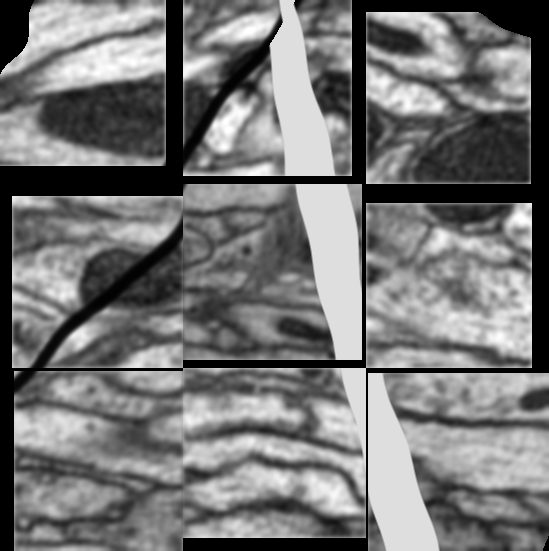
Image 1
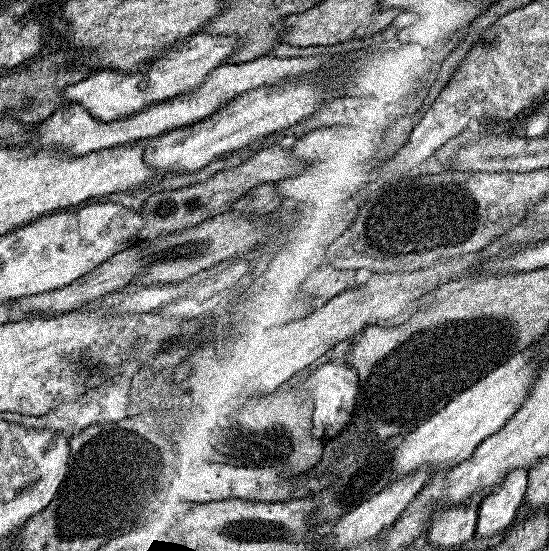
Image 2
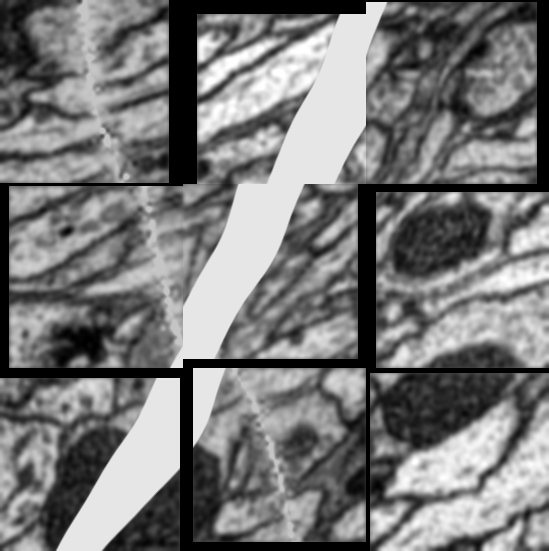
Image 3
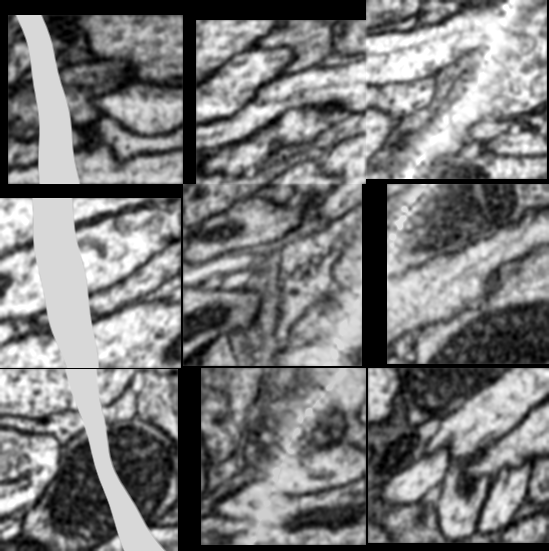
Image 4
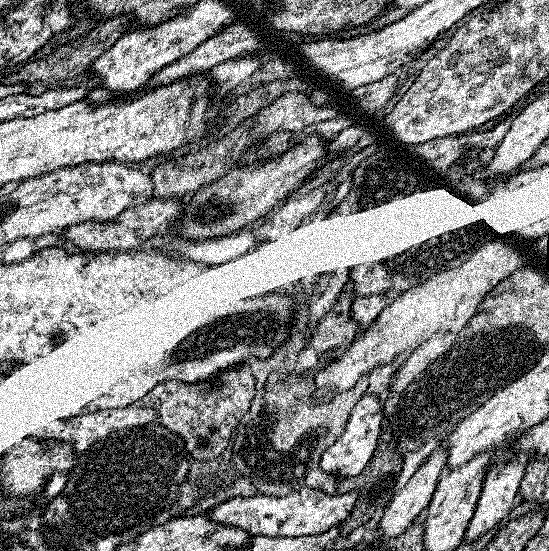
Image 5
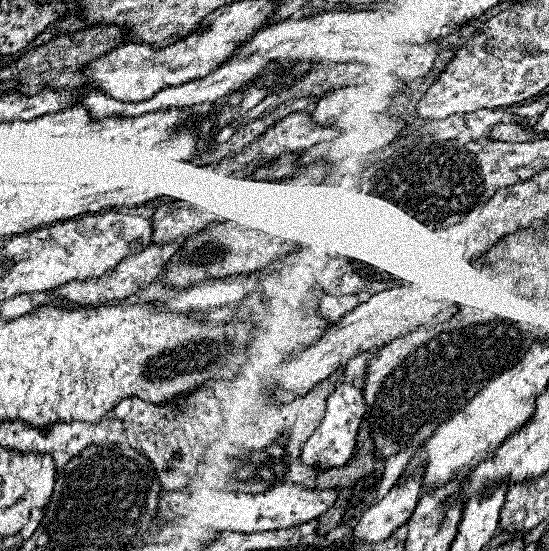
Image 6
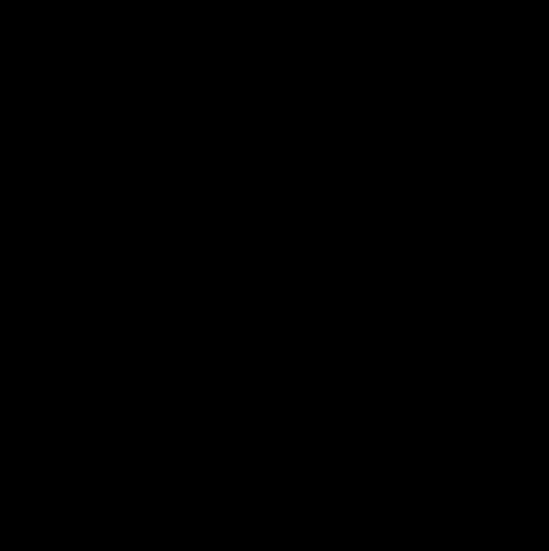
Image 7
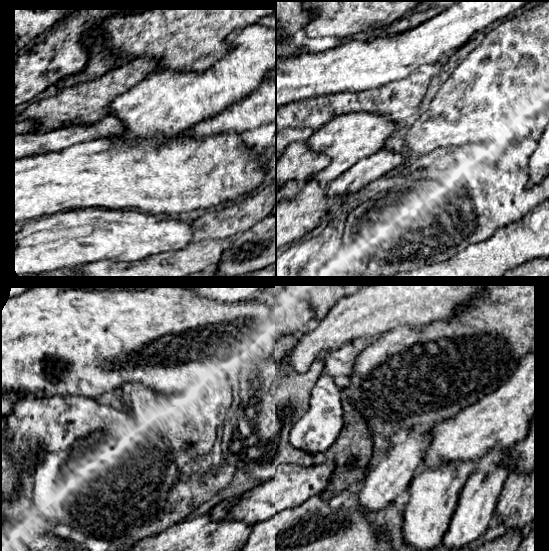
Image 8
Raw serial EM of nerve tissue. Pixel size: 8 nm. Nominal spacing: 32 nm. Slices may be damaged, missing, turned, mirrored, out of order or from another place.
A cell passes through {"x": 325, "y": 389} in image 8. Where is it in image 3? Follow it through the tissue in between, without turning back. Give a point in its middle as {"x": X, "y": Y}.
{"x": 357, "y": 383}

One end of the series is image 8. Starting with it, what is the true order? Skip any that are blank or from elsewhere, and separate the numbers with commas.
8, 5, 6, 4, 1, 2, 3

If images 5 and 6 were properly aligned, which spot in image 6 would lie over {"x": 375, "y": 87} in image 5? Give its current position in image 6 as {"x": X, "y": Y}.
{"x": 421, "y": 49}

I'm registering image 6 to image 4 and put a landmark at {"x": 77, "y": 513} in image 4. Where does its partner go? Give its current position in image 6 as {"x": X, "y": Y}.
{"x": 75, "y": 538}

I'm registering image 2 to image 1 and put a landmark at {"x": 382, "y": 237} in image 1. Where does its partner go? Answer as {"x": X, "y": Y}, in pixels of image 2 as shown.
{"x": 163, "y": 387}

